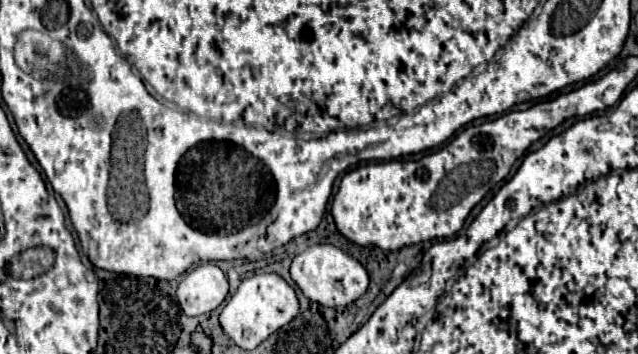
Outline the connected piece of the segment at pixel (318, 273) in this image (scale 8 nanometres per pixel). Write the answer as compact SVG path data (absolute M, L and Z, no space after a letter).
M325 243L307 247L293 259L291 279L297 283L297 287L303 291L305 297L325 307L345 307L357 301L367 291L369 285L369 275L359 261L349 257L341 249Z

